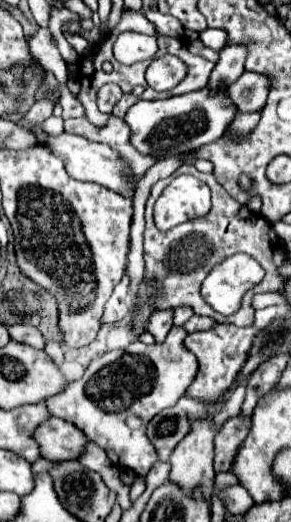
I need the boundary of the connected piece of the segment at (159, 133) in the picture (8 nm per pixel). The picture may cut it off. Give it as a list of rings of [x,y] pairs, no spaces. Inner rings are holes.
[[[202,89],[198,93],[170,97],[162,101],[138,99],[126,111],[132,147],[142,155],[164,159],[220,139],[234,117],[234,111],[230,111],[230,107],[226,109],[226,103],[222,103],[222,95],[226,95],[224,89],[216,97],[208,97],[208,89]]]

